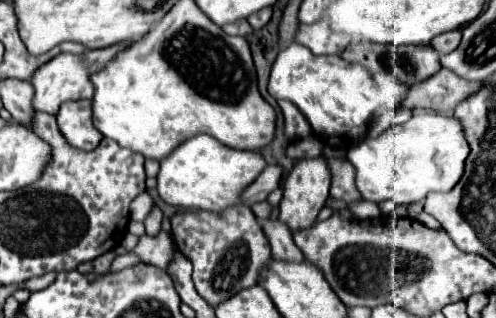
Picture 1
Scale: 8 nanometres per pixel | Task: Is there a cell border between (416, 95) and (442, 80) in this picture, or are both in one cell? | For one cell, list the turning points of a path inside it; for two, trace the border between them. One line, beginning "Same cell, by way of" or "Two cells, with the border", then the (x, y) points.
Same cell, by way of (429, 86)

